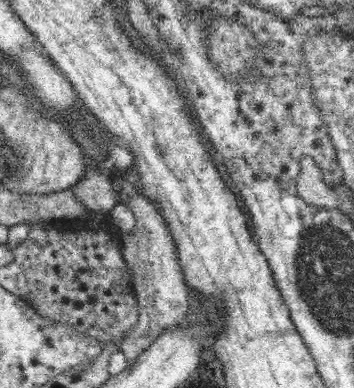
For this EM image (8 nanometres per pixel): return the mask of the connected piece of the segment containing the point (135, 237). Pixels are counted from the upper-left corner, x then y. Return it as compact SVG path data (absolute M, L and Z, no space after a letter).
M140 190L136 192L136 196L130 198L130 202L126 206L134 212L136 224L130 234L120 234L120 252L124 256L126 272L130 276L130 284L132 284L134 296L140 306L140 312L138 312L140 320L134 326L132 334L120 344L120 352L132 364L138 360L138 356L146 348L150 348L150 344L154 344L160 338L160 334L164 334L166 330L170 330L174 326L186 326L184 316L188 312L190 290L184 282L184 276L182 276L180 264L178 264L176 248L170 238L172 232L166 230L164 218L160 218L158 208L154 204L150 204L142 196Z

